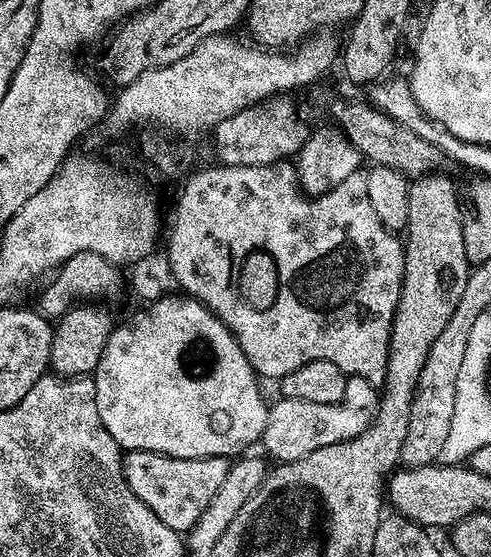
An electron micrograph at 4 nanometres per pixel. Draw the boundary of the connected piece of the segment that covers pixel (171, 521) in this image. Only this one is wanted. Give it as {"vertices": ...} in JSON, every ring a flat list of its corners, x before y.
{"vertices":[[141,449,125,452,122,460,128,489,134,491,134,495,142,499,142,503,146,503,146,507,150,507,150,511,154,511,154,515,166,523,166,527,181,535,187,534,198,523,199,517,225,482,230,466,227,457,182,459]]}

